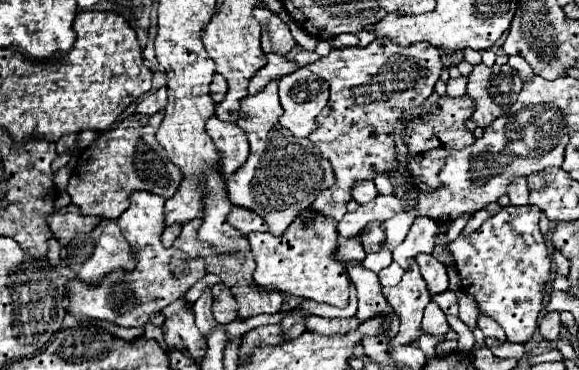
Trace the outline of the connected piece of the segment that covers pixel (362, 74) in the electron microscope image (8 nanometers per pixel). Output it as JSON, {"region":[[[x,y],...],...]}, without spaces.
{"region":[[[374,40],[366,48],[334,48],[330,56],[320,58],[318,62],[310,64],[308,70],[318,74],[330,84],[330,100],[318,114],[318,128],[308,136],[322,152],[332,162],[334,174],[336,174],[336,184],[328,190],[324,190],[312,204],[312,210],[332,218],[336,222],[342,220],[346,214],[346,202],[352,198],[350,196],[350,186],[356,180],[374,180],[378,172],[386,174],[396,174],[396,146],[394,146],[394,126],[402,118],[404,112],[420,108],[428,96],[434,92],[434,84],[440,78],[442,72],[442,62],[440,62],[440,52],[438,48],[432,48],[426,42],[402,48],[396,44],[390,44],[390,40]]]}

